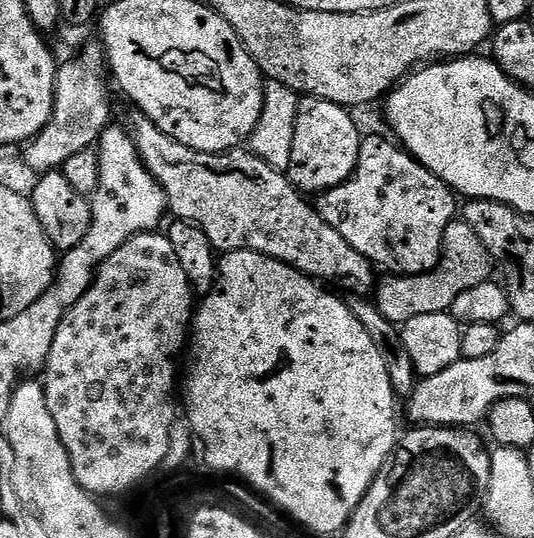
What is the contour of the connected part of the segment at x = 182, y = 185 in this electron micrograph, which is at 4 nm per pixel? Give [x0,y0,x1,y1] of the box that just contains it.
[130,114,376,298]

